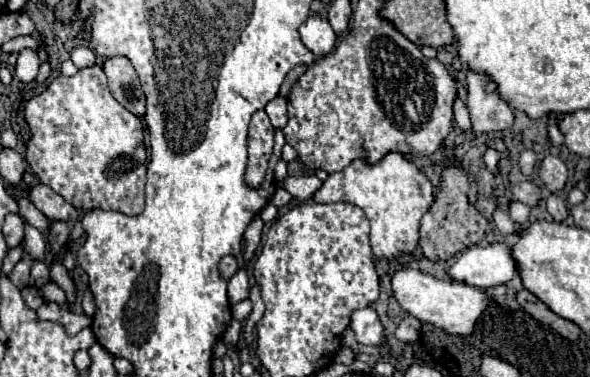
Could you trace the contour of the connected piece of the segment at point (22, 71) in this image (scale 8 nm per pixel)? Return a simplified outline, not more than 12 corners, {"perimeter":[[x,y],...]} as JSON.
{"perimeter":[[22,50],[16,62],[16,78],[32,82],[40,60],[36,50]]}

